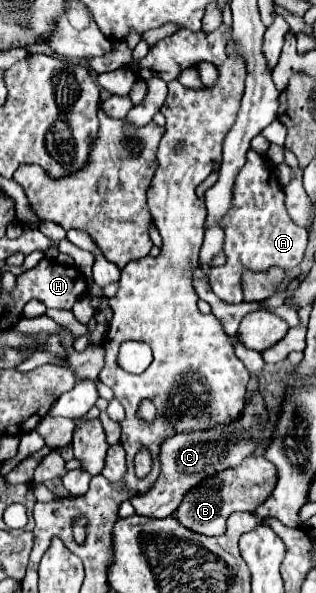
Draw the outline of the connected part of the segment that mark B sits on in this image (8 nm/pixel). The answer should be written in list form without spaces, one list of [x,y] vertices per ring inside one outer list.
[[[250,456],[244,460],[238,468],[226,468],[226,472],[218,472],[218,476],[210,476],[198,484],[198,488],[192,488],[186,494],[186,500],[176,508],[172,514],[192,532],[204,534],[204,536],[222,536],[226,532],[226,520],[234,512],[246,512],[258,508],[266,496],[274,490],[276,484],[276,468],[270,464],[264,456]]]

